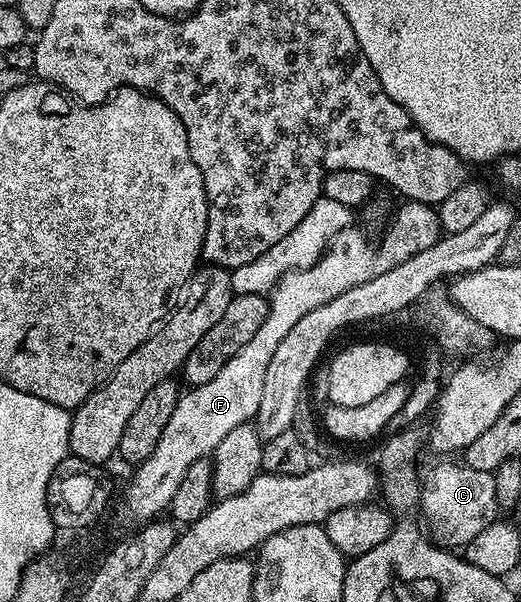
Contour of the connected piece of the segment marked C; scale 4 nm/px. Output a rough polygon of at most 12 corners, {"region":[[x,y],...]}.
{"region":[[437,461],[423,475],[428,534],[461,549],[498,518],[492,471]]}

